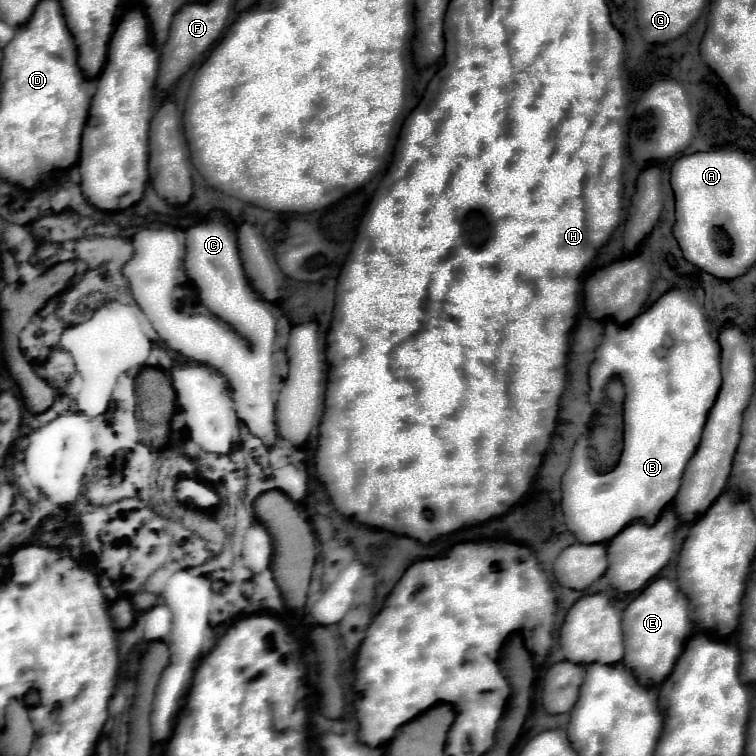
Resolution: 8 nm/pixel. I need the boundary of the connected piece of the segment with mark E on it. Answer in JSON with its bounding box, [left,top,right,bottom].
[622,578,692,684]

